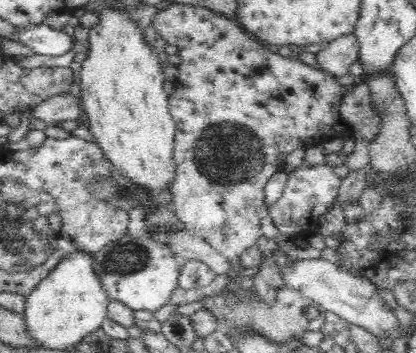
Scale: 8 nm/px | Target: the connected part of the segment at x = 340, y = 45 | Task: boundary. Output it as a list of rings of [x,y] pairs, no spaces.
[[[352,33],[324,46],[324,49],[316,54],[316,59],[322,70],[331,76],[344,77],[349,74],[351,65],[358,61],[360,52],[359,38]]]

